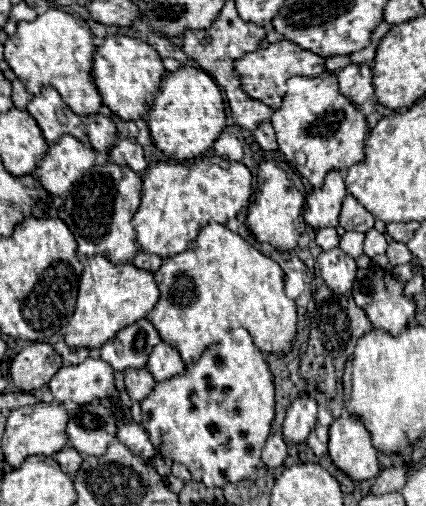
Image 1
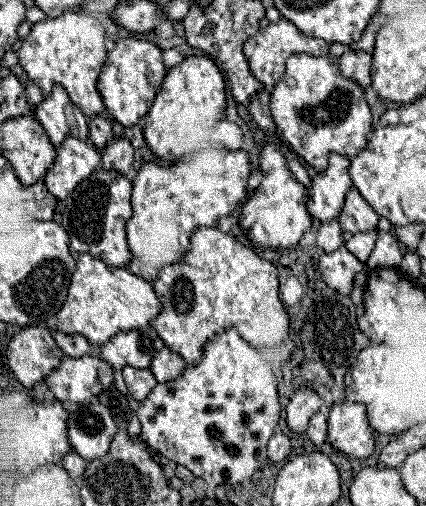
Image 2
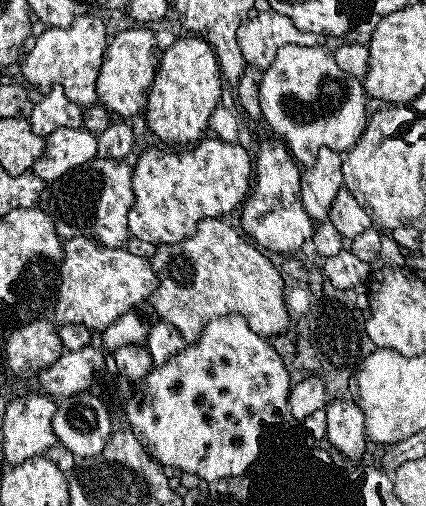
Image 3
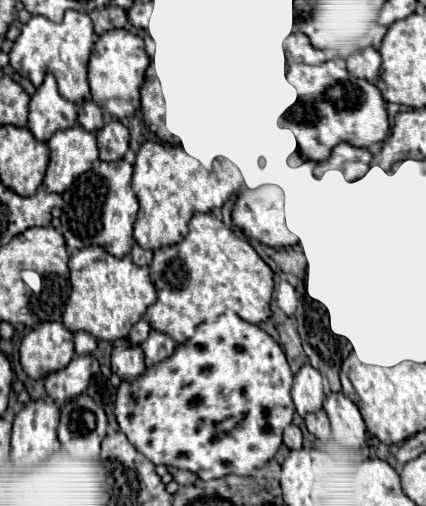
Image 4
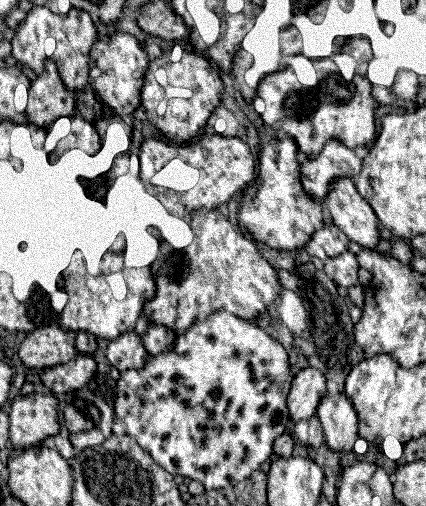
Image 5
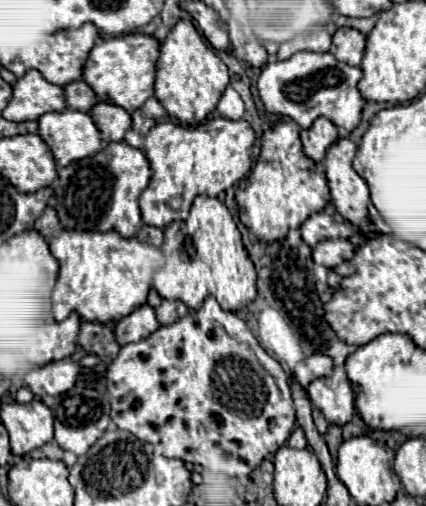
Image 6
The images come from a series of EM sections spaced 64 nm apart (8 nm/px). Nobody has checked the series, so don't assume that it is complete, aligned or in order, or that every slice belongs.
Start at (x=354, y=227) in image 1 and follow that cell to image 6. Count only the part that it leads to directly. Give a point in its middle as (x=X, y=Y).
(x=350, y=193)

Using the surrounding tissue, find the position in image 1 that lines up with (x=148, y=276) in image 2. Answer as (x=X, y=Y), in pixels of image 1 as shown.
(x=151, y=263)

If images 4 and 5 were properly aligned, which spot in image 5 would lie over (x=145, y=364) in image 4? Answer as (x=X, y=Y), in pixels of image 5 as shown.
(x=148, y=365)

